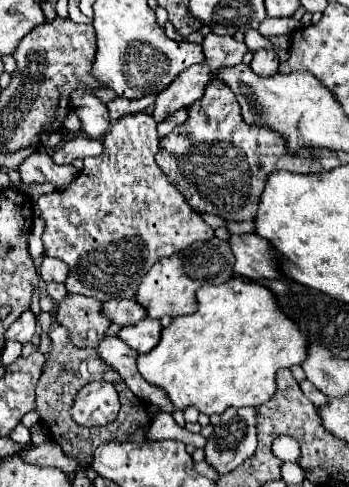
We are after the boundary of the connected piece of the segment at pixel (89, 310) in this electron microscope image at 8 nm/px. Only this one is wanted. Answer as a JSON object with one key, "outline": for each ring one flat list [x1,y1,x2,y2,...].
{"outline":[[71,294,59,302,55,320,69,330,73,344,79,348,97,348,111,326,111,320,103,316,103,302,81,294]]}

